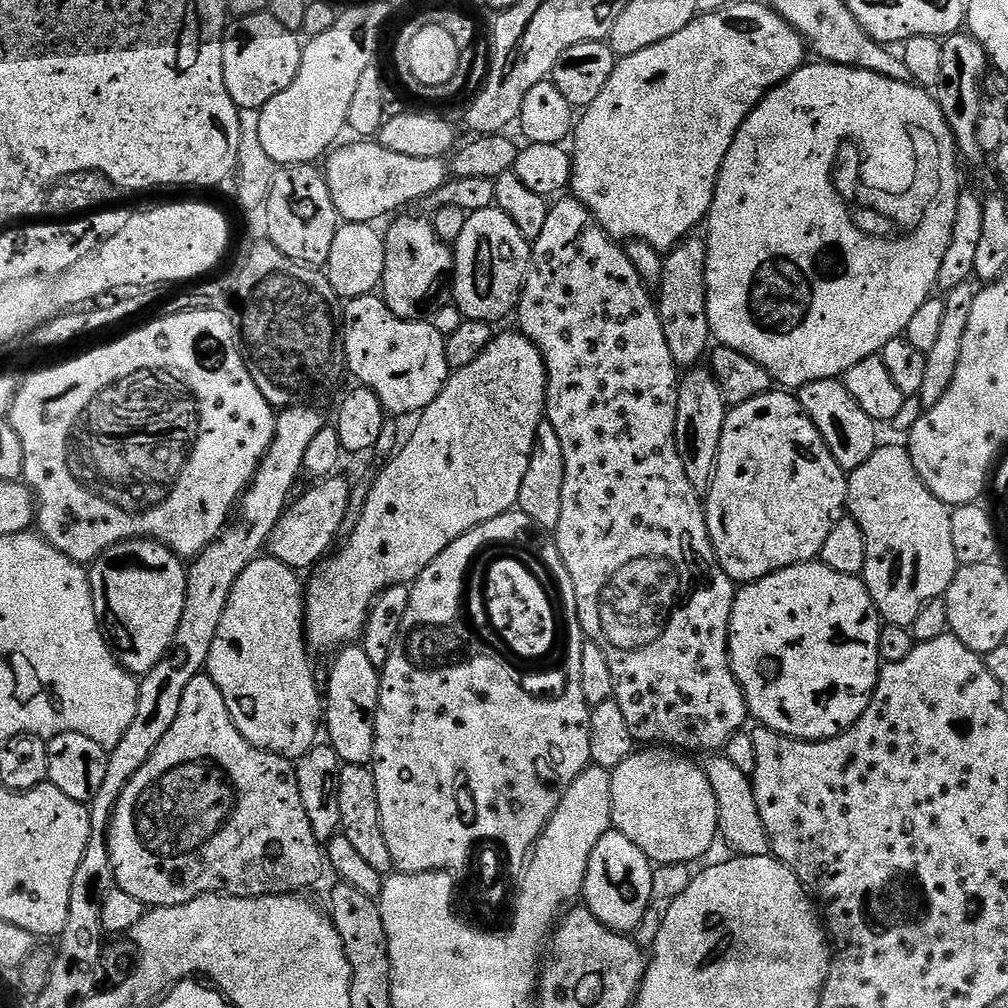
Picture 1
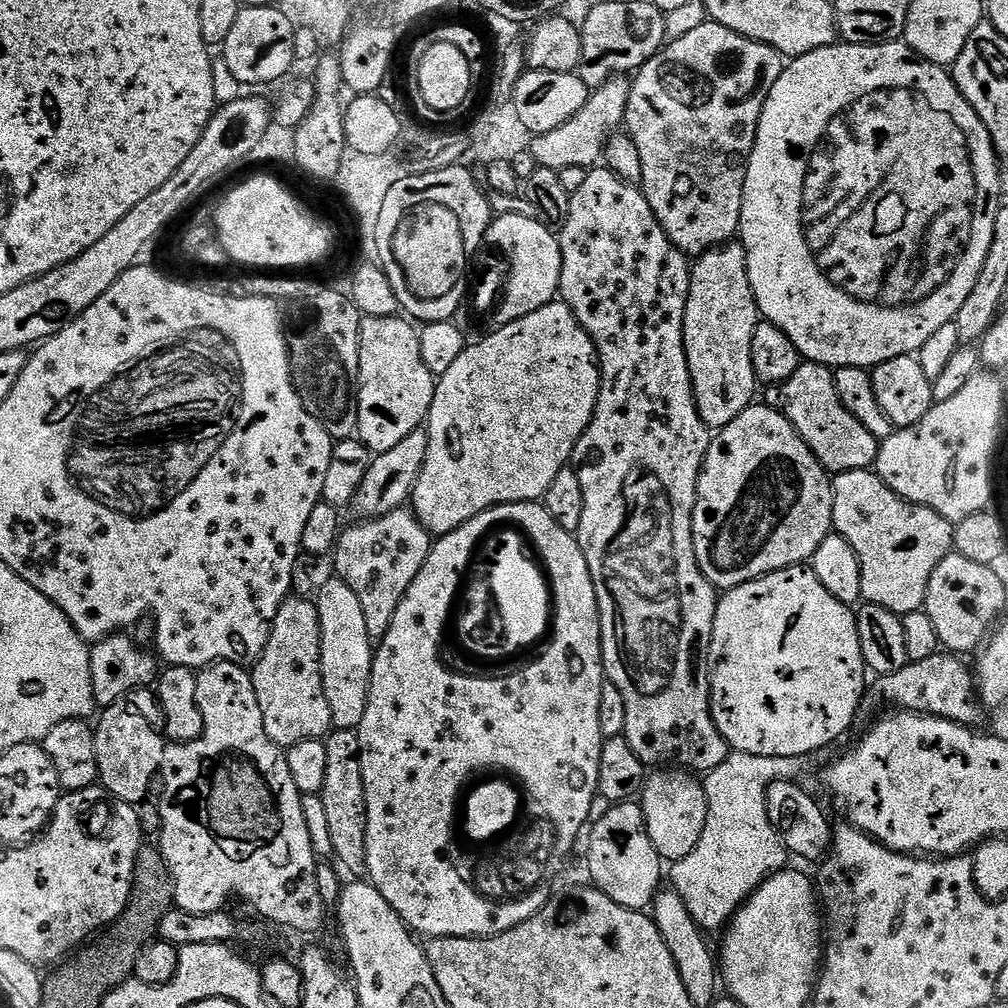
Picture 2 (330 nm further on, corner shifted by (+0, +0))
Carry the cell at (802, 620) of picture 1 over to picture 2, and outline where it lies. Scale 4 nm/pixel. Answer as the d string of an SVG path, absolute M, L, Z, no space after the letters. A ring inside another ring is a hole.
M795 564L760 576L757 580L740 584L737 588L727 589L716 602L712 641L708 644L706 656L707 659L716 660L716 665L711 665L710 668L712 717L732 752L758 754L766 758L794 758L795 756L807 758L811 752L820 752L827 744L834 743L839 736L846 735L848 727L856 720L856 711L859 710L860 699L864 696L864 676L866 677L862 642L858 642L856 612L849 605L838 602L838 598L834 598L834 594L830 594L830 590L826 590L826 586L818 582L818 574L814 574L811 566Z

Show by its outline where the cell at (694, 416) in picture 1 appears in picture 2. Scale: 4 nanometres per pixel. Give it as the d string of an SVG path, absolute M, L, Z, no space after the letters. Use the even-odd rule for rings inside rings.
M729 242L703 252L695 257L690 271L692 277L684 311L686 362L698 414L710 430L719 430L730 426L730 422L757 399L758 381L754 362L750 362L750 342L762 317L754 290L750 290L743 244Z

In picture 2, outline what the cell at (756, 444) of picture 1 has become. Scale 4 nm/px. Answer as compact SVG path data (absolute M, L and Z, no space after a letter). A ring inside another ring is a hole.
M760 403L742 410L730 426L713 435L700 471L692 515L694 554L702 574L718 590L737 588L760 576L811 561L814 550L822 546L822 538L833 531L833 477L814 458L792 423L775 407Z

